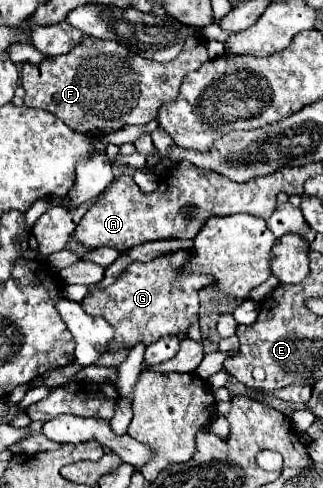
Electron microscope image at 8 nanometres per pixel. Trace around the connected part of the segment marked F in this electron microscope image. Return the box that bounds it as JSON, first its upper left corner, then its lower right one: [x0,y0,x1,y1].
[24,36,208,134]

